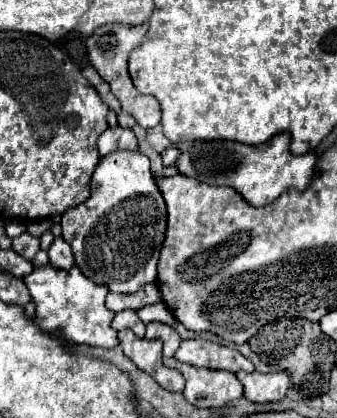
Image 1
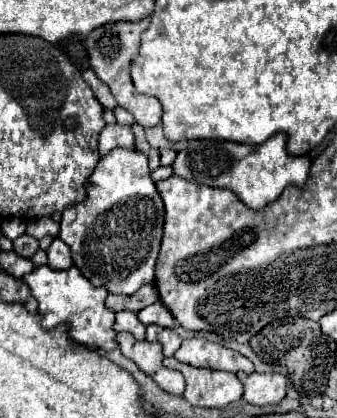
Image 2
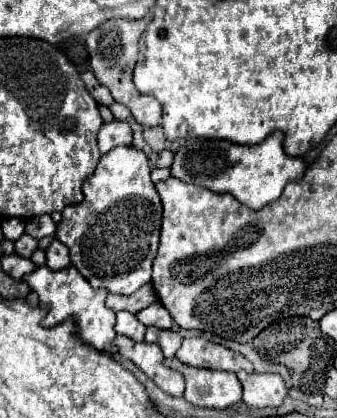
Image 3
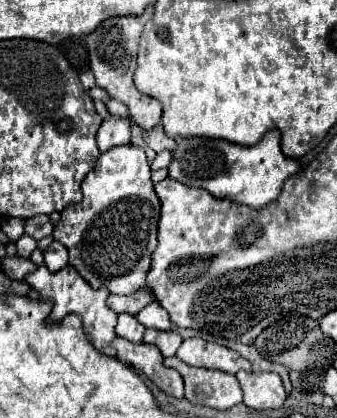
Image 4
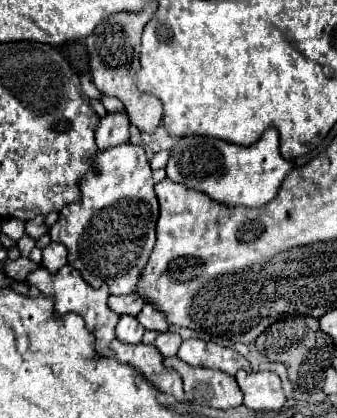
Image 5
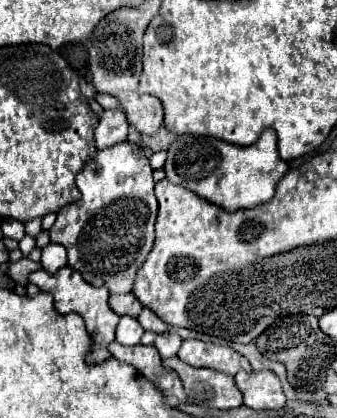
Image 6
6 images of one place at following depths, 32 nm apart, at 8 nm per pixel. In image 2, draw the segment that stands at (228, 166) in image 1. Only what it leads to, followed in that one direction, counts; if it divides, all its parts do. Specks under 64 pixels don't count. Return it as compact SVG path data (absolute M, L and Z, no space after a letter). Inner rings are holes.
M282 132L274 134L260 146L226 140L196 140L178 152L174 160L174 172L186 180L196 180L198 184L234 190L242 200L246 200L250 208L264 208L266 204L274 202L284 192L284 188L300 188L310 176L312 158L288 154L286 142L288 136L284 136Z

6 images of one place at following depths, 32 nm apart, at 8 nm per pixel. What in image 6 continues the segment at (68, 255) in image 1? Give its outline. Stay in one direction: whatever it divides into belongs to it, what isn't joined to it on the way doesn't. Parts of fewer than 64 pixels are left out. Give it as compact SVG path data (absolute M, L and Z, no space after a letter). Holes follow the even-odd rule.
M48 244L42 248L42 268L50 274L56 274L62 266L66 266L66 248L60 244Z

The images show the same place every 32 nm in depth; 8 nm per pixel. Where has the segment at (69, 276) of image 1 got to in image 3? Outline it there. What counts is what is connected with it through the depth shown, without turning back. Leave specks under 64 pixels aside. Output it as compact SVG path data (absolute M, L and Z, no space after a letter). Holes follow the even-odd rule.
M40 266L34 272L26 274L24 280L30 284L32 292L38 296L40 300L40 308L48 308L48 316L42 320L42 324L46 328L52 328L60 322L64 322L66 318L74 318L76 320L76 330L78 336L84 344L100 350L100 352L112 352L114 350L114 322L116 322L116 314L104 306L106 300L106 290L98 288L94 290L88 280L84 280L84 276L80 276L80 272L72 266L64 268L64 270L50 270L48 266Z

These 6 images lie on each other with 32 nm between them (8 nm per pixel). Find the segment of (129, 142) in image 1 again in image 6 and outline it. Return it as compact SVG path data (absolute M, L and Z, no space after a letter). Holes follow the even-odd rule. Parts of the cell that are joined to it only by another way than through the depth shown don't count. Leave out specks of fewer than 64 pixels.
M104 110L100 122L94 130L98 150L126 142L128 138L128 120L122 110Z

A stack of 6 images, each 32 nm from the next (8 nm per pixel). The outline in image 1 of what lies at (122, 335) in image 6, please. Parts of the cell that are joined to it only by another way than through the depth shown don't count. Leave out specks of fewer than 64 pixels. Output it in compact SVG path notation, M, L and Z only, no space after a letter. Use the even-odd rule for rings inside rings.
M122 310L122 312L118 312L116 316L114 316L114 320L112 320L112 328L114 330L132 330L136 336L140 336L140 338L144 338L144 322L136 316L136 312L134 310Z

